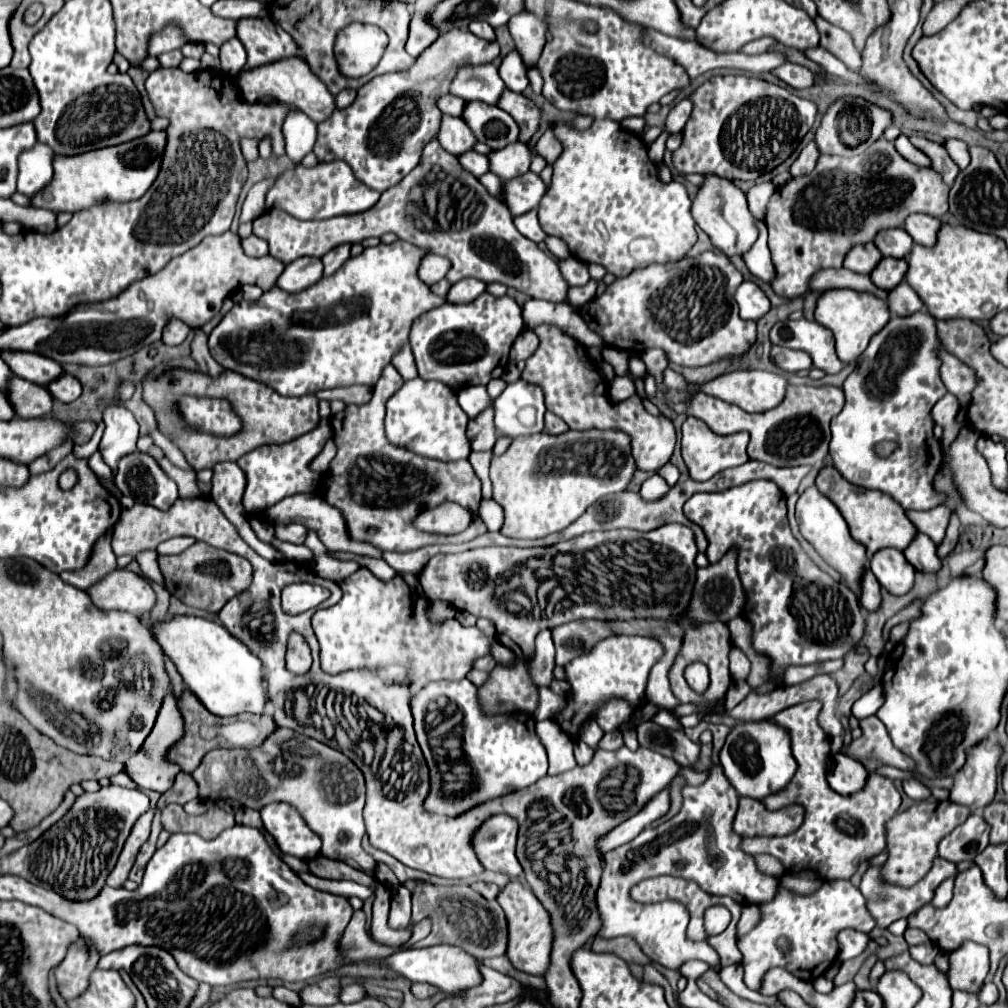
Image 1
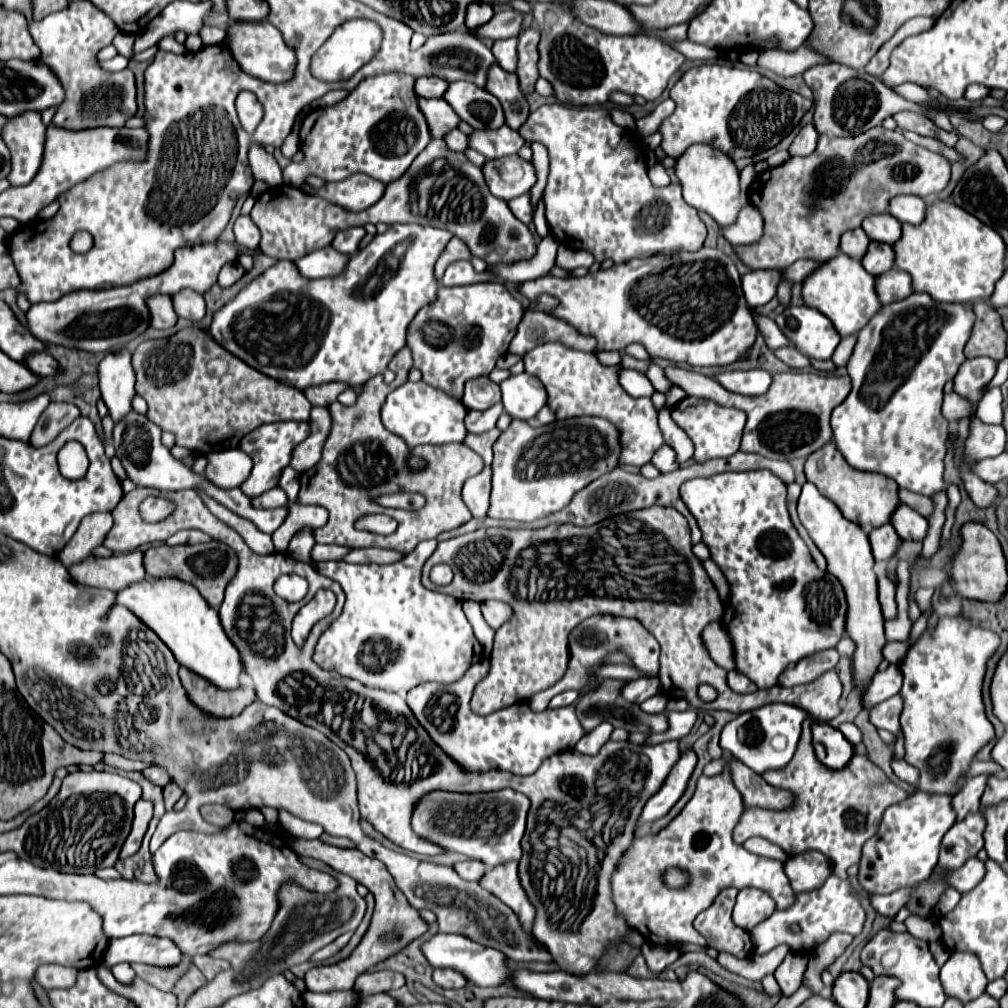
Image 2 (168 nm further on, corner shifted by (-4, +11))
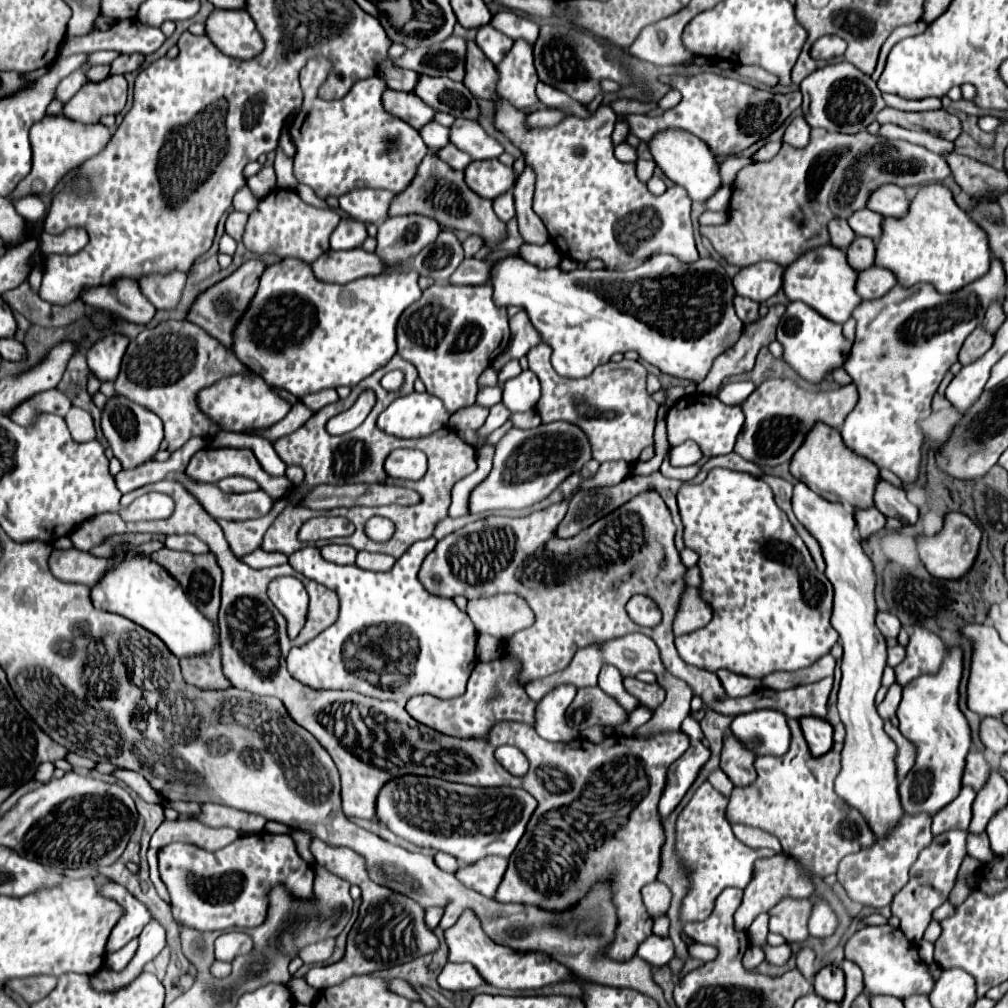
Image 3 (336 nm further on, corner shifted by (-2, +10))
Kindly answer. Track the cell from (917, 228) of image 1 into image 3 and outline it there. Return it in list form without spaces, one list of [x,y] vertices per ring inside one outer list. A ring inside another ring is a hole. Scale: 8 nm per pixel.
[[[881,185],[881,189],[875,189],[875,193],[871,193],[871,201],[867,201],[867,209],[883,217],[903,217],[909,209],[909,199],[903,187]]]

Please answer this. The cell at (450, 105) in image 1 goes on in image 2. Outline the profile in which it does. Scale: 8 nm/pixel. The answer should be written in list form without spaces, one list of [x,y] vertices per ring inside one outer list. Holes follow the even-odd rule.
[[[431,76],[431,78],[419,78],[415,84],[415,92],[423,98],[443,98],[445,88],[449,88],[449,82]]]

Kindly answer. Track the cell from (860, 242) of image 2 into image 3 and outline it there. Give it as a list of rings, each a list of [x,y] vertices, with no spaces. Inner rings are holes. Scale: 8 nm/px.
[[[831,219],[829,225],[829,237],[831,237],[831,245],[837,249],[847,249],[847,245],[855,239],[853,229],[847,225],[845,219]]]

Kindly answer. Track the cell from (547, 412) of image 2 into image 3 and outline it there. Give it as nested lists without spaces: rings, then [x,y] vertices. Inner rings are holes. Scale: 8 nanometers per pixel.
[[[535,411],[513,413],[513,415],[511,415],[511,421],[513,421],[513,425],[519,427],[519,429],[535,429],[535,427],[541,423],[541,419],[539,419],[539,415],[537,415]]]

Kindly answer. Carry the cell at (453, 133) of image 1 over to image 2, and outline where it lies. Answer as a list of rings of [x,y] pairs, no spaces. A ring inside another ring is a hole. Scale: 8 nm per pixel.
[[[421,98],[419,108],[427,118],[429,132],[433,138],[443,138],[449,130],[457,128],[461,122],[461,118],[453,112],[453,108],[449,108],[449,104],[445,104],[445,100]]]

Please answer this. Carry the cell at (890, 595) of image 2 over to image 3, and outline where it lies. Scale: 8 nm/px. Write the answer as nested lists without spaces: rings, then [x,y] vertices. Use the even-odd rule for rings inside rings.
[[[883,611],[883,613],[877,613],[875,625],[877,625],[877,629],[881,631],[881,635],[883,635],[885,639],[889,639],[889,637],[897,637],[897,635],[899,635],[899,629],[901,629],[901,623],[899,623],[899,619],[897,619],[895,615],[887,613],[887,611]]]

